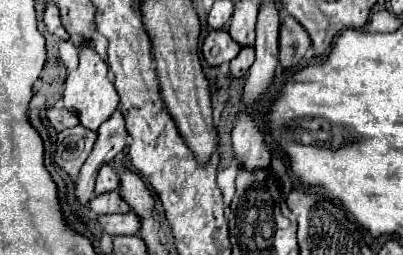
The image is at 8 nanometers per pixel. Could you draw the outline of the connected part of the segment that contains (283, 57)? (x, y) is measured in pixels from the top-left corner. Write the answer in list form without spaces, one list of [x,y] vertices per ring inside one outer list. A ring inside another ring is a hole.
[[[283,17],[279,35],[279,63],[283,69],[293,69],[307,57],[311,49],[311,39],[303,27],[291,17]]]

